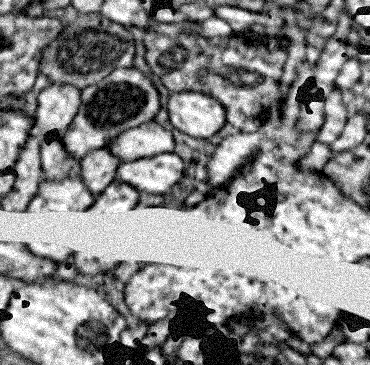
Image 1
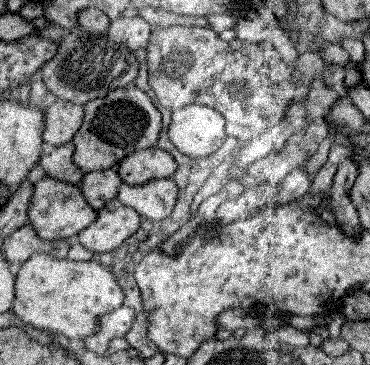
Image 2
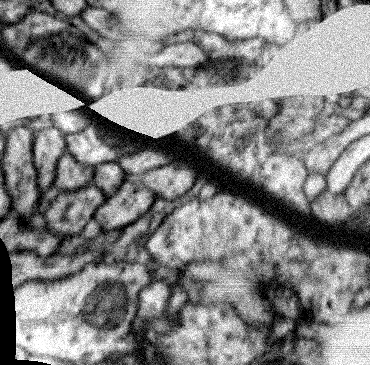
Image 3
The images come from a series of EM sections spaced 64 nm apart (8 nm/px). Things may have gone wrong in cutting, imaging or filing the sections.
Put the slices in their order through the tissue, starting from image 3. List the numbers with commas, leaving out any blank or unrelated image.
3, 1, 2

